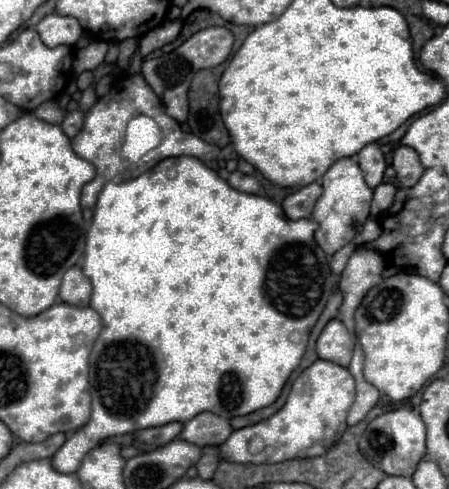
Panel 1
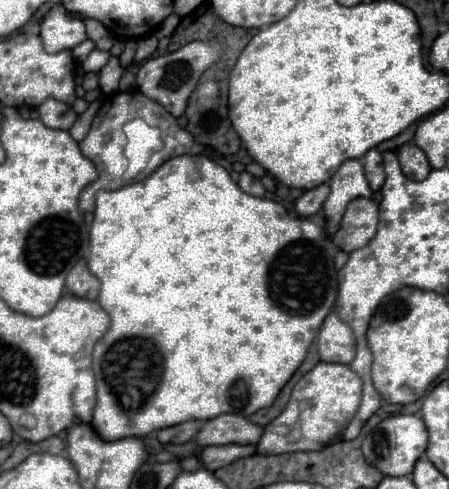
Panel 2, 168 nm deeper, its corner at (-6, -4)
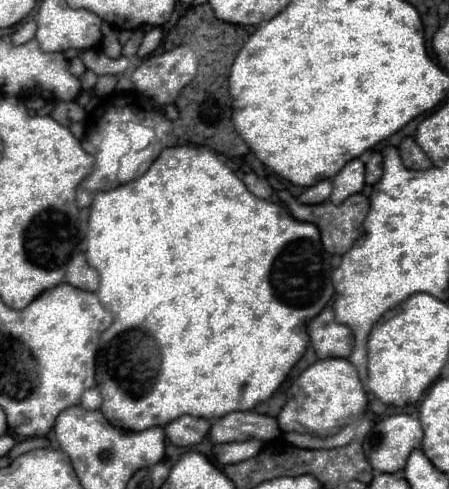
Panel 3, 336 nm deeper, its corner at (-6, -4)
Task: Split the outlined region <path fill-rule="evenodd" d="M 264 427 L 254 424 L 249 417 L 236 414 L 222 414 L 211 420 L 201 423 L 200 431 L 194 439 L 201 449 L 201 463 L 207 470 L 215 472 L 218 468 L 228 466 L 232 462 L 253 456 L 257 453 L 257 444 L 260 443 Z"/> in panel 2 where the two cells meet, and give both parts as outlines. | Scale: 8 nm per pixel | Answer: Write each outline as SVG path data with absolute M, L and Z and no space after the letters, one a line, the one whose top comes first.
M222 414L201 423L200 431L194 439L200 447L226 444L260 443L264 427L254 424L249 417L236 414Z
M226 444L203 447L201 449L201 463L207 470L215 472L218 468L228 466L232 462L253 456L257 453L257 445Z

